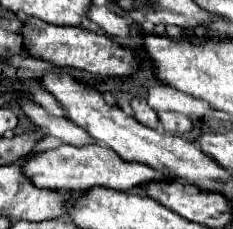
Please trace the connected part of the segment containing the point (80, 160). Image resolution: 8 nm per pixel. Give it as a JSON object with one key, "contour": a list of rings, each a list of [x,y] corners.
{"contour":[[[60,145],[56,149],[34,153],[24,157],[22,163],[24,175],[32,181],[32,185],[40,189],[72,189],[72,191],[84,191],[94,185],[116,189],[116,191],[128,191],[138,187],[144,181],[160,181],[166,179],[160,171],[150,169],[144,163],[130,163],[120,159],[112,149],[100,147],[100,145],[86,145],[86,147],[72,147],[72,145]]]}

